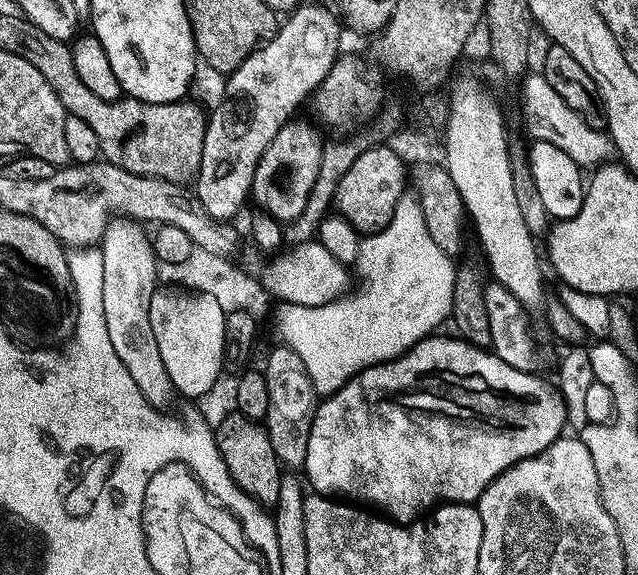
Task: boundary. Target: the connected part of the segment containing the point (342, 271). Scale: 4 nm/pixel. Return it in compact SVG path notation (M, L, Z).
M317 239L304 241L303 244L295 244L289 249L287 256L278 254L270 261L270 265L260 273L260 281L271 297L280 299L286 304L299 304L305 308L327 304L337 300L347 291L346 283L350 276L347 265L341 264Z

